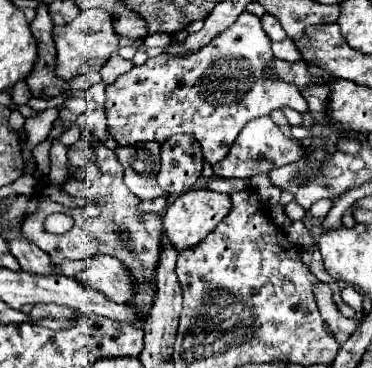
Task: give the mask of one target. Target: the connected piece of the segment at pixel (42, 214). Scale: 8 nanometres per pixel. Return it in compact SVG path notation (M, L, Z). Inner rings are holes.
M94 142L94 152L98 156L98 168L102 172L100 178L100 198L88 202L84 208L64 208L62 204L56 204L44 196L40 196L38 212L28 216L24 220L24 234L28 240L32 240L36 246L40 246L54 264L60 264L60 260L80 260L84 254L110 254L118 258L130 272L140 280L140 292L136 294L134 304L142 308L144 314L148 314L148 308L154 300L156 286L148 286L146 280L154 280L158 256L160 256L160 232L162 232L162 218L158 214L142 214L138 210L136 196L128 192L124 180L122 180L122 166L112 150L106 146ZM54 212L64 212L74 218L74 228L62 236L54 236L44 232L44 220L46 216Z

